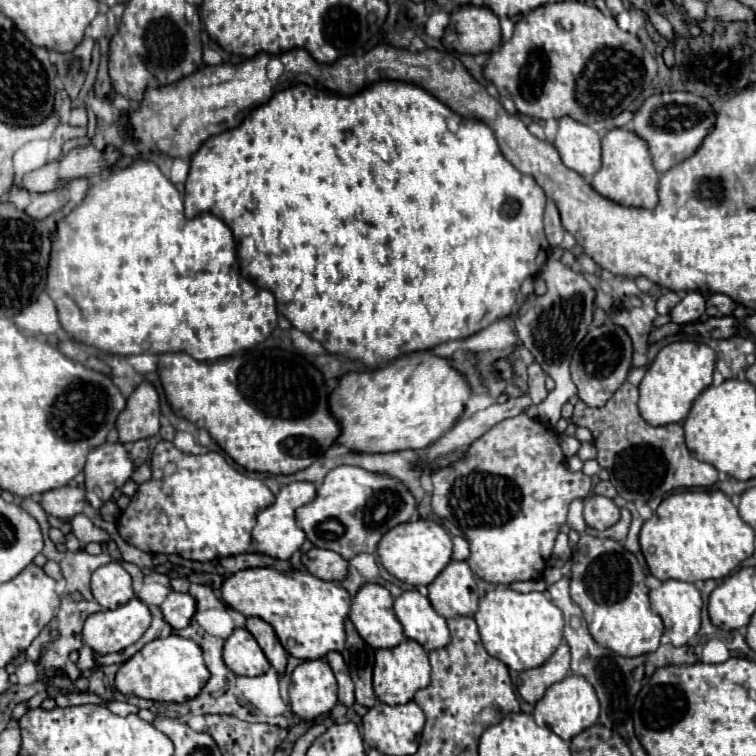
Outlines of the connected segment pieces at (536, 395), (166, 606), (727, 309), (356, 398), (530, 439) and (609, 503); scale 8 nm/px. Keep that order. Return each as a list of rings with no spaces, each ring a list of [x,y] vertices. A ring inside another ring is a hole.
[[[531,364],[529,368],[527,368],[527,372],[529,372],[529,390],[527,390],[527,394],[531,396],[531,400],[533,400],[533,404],[539,404],[539,402],[543,402],[545,398],[547,398],[547,388],[545,388],[545,376],[543,376],[543,370],[541,370],[541,366],[539,364]]]
[[[171,592],[161,604],[161,612],[175,630],[187,628],[197,612],[197,600],[189,592]]]
[[[711,294],[707,298],[705,306],[707,306],[707,310],[705,310],[707,316],[717,316],[719,318],[719,316],[729,316],[735,308],[735,302],[725,294]]]
[[[429,350],[413,352],[393,360],[391,364],[371,372],[349,372],[341,376],[339,388],[329,398],[331,414],[339,420],[341,436],[339,444],[345,444],[353,452],[397,452],[417,450],[439,440],[465,412],[471,398],[471,386],[465,374],[455,370],[447,358],[441,358]]]
[[[519,414],[515,418],[507,418],[503,422],[499,422],[497,426],[493,426],[487,434],[483,434],[479,440],[475,440],[467,452],[467,456],[447,468],[441,468],[441,470],[435,470],[431,474],[433,478],[433,500],[431,500],[431,506],[433,506],[433,512],[441,518],[441,524],[453,534],[463,534],[471,546],[471,556],[469,556],[469,566],[473,568],[473,572],[487,580],[487,582],[493,582],[493,584],[511,584],[515,580],[539,580],[543,576],[543,568],[545,568],[545,562],[549,560],[551,556],[551,550],[553,550],[553,544],[555,544],[555,538],[559,534],[559,528],[567,522],[567,510],[569,510],[569,504],[575,500],[575,498],[583,498],[583,496],[589,496],[591,492],[591,478],[581,474],[581,472],[569,472],[567,466],[565,466],[565,456],[563,456],[563,450],[559,446],[559,436],[553,428],[529,418],[527,414]]]
[[[591,496],[585,500],[585,524],[595,530],[605,530],[619,520],[619,508],[611,498]]]

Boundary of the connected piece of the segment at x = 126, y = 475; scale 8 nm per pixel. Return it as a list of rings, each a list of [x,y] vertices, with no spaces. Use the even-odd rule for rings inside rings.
[[[105,442],[97,446],[85,464],[85,492],[87,502],[99,510],[103,502],[107,502],[113,490],[120,489],[127,480],[147,482],[151,478],[151,468],[141,464],[135,466],[131,452],[123,442]]]

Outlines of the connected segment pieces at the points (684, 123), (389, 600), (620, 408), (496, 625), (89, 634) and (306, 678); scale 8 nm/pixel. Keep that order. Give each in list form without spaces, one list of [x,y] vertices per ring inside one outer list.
[[[667,92],[649,96],[639,106],[633,118],[633,132],[637,132],[637,136],[641,136],[641,140],[647,142],[657,172],[667,172],[699,148],[707,130],[713,126],[713,120],[715,114],[711,110],[709,100],[687,92]]]
[[[365,584],[357,596],[353,598],[351,604],[351,612],[349,612],[349,620],[353,622],[353,626],[357,628],[359,636],[371,646],[371,648],[395,648],[397,644],[403,642],[403,628],[393,612],[393,596],[389,594],[387,588],[383,588],[381,584]]]
[[[623,382],[621,388],[613,394],[613,398],[603,406],[603,408],[589,408],[581,400],[575,404],[573,412],[573,424],[575,426],[585,426],[593,434],[593,442],[597,448],[597,462],[601,468],[605,468],[611,476],[613,486],[617,488],[619,496],[627,502],[647,502],[651,498],[663,498],[675,488],[709,488],[717,482],[717,470],[711,464],[699,462],[685,446],[685,436],[683,436],[683,426],[681,424],[667,424],[663,428],[653,428],[649,426],[639,410],[637,410],[637,386],[631,382]]]
[[[495,588],[479,602],[475,622],[485,650],[515,672],[545,664],[563,640],[563,612],[543,592],[521,594],[511,588]]]
[[[133,598],[117,610],[91,614],[83,626],[83,640],[99,654],[121,652],[147,632],[151,620],[147,604]]]
[[[307,660],[291,674],[291,710],[301,720],[317,720],[337,704],[337,682],[325,660]]]

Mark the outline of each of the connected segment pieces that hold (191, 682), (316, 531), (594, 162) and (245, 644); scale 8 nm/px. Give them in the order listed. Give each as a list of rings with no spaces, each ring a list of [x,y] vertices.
[[[169,634],[167,638],[145,644],[135,656],[123,662],[115,676],[115,686],[123,694],[135,694],[155,702],[187,702],[201,692],[207,680],[209,670],[205,668],[201,648],[189,638]]]
[[[337,466],[325,476],[323,484],[317,488],[317,496],[297,508],[295,518],[315,548],[333,550],[345,560],[351,560],[361,552],[373,554],[381,536],[397,524],[407,522],[413,514],[415,500],[397,480],[357,466]]]
[[[567,116],[561,118],[553,144],[563,164],[583,178],[589,180],[601,168],[601,138],[587,124]]]
[[[235,628],[225,640],[223,656],[227,668],[237,676],[261,676],[271,668],[261,646],[245,628]]]

